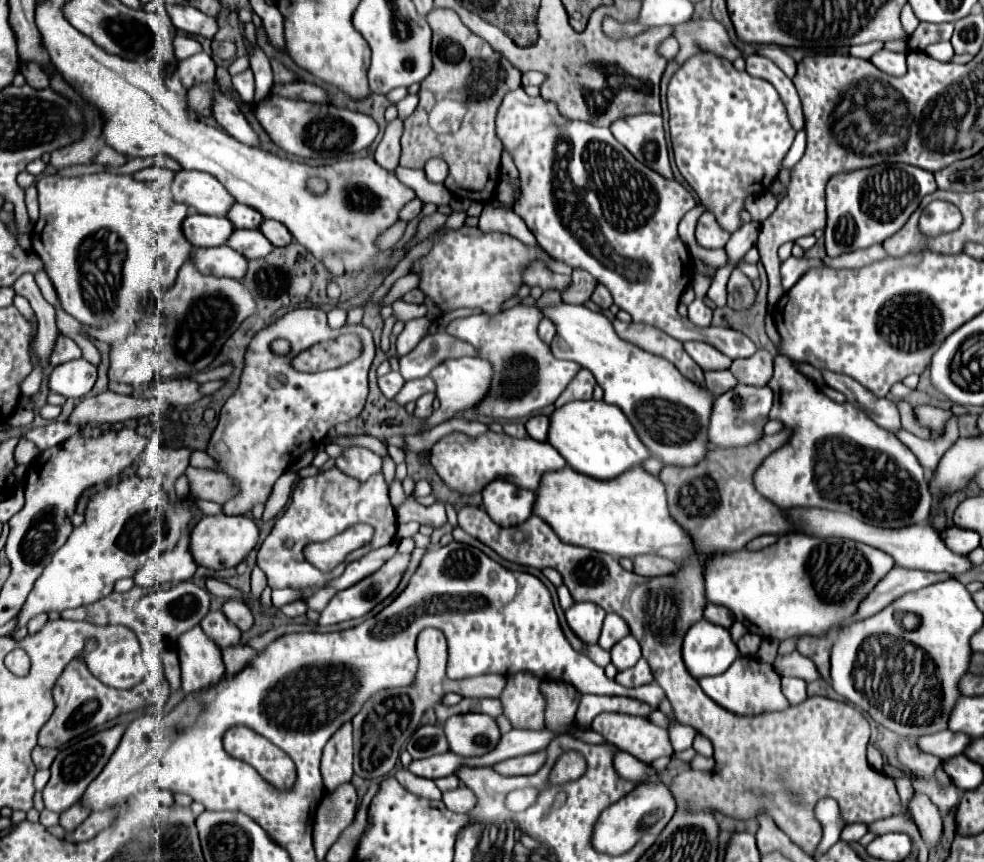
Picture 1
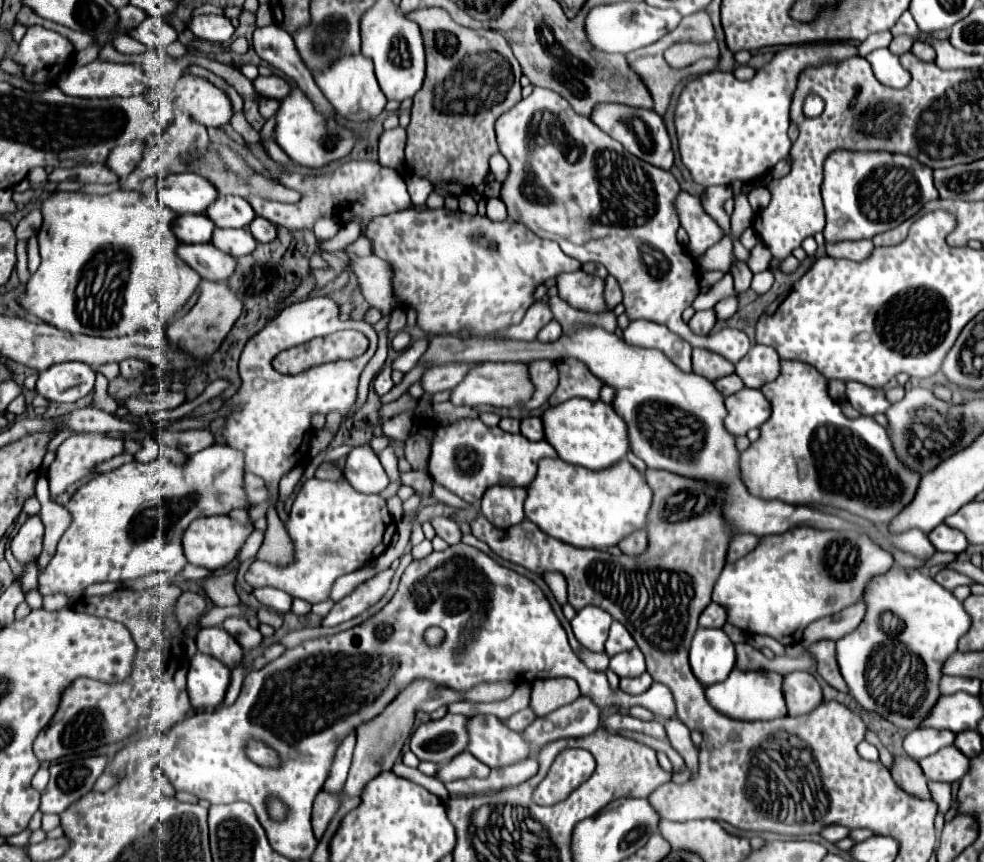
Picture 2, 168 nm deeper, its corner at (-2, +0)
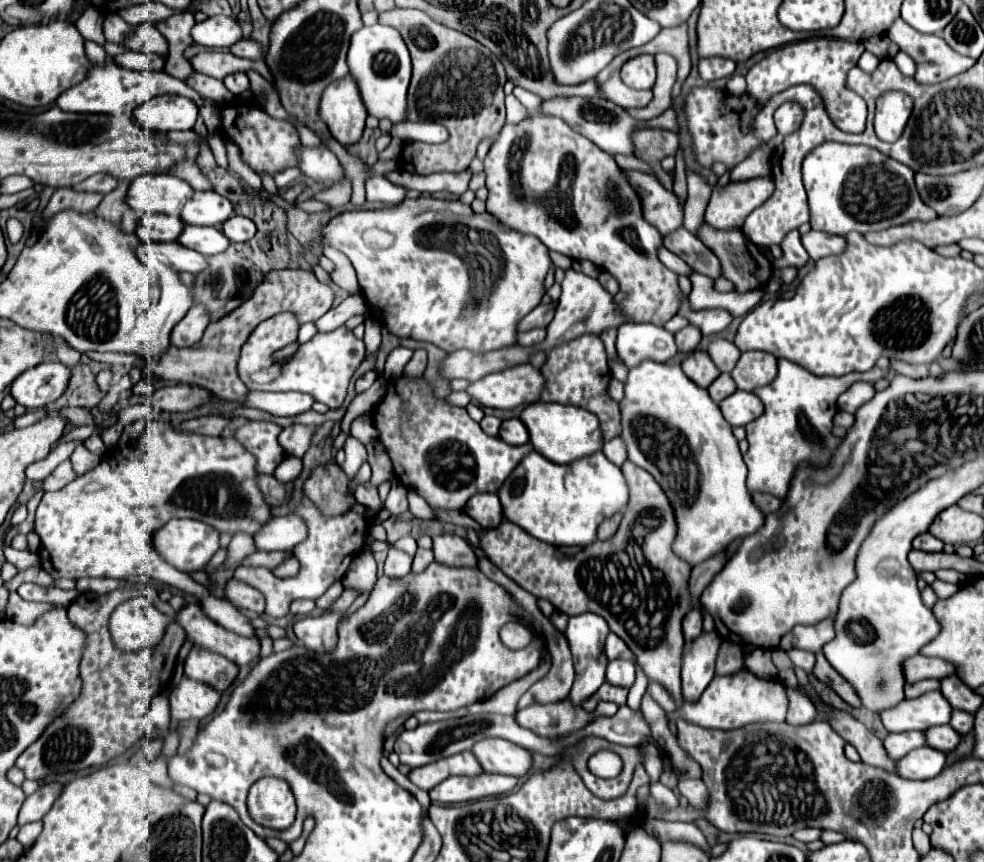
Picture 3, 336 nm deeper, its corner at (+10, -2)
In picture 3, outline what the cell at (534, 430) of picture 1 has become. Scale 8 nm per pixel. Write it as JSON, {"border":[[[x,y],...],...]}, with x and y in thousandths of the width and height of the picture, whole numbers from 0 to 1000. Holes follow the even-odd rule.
{"border":[[[529,486],[511,488],[509,500],[507,500],[507,507],[509,507],[513,514],[517,514],[517,516],[534,516],[534,514],[538,514],[538,500],[536,500],[536,495],[529,491]]]}

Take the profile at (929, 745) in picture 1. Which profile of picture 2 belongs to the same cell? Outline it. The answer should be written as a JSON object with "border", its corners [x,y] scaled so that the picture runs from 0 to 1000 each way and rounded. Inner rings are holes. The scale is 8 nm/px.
{"border":[[[938,843],[938,846],[930,846],[926,848],[920,860],[918,860],[918,869],[920,874],[926,878],[926,881],[938,881],[938,878],[944,878],[948,874],[952,874],[954,869],[958,867],[964,867],[968,864],[971,860],[971,853],[964,850],[964,848],[952,848],[952,846],[944,846],[944,843]]]}

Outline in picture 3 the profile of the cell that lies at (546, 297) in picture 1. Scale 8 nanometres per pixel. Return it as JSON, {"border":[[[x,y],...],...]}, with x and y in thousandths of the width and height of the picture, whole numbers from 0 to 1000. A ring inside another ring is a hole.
{"border":[[[592,389],[584,396],[572,398],[560,407],[556,407],[556,419],[552,423],[554,435],[554,451],[550,458],[550,465],[564,465],[572,470],[584,470],[590,474],[601,477],[607,481],[613,500],[613,509],[621,512],[631,502],[631,479],[629,468],[623,465],[617,456],[621,430],[617,423],[617,410],[613,405],[613,398],[607,389]]]}

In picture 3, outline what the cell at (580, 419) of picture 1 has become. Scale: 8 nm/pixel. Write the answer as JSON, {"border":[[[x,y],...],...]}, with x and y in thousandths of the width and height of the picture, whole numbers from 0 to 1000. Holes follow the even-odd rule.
{"border":[[[540,468],[529,477],[527,484],[536,500],[538,500],[538,514],[546,526],[550,526],[554,532],[562,537],[582,537],[595,528],[601,528],[613,519],[609,486],[601,481],[595,474],[582,472],[582,470],[570,470],[570,468]]]}

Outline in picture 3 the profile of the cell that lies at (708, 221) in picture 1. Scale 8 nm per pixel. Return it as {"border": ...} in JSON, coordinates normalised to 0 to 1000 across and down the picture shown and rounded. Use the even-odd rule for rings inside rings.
{"border":[[[635,196],[639,203],[647,226],[651,226],[651,240],[655,256],[660,256],[672,273],[680,273],[694,259],[694,240],[690,238],[690,231],[686,224],[680,224],[674,219],[674,215],[660,201]]]}

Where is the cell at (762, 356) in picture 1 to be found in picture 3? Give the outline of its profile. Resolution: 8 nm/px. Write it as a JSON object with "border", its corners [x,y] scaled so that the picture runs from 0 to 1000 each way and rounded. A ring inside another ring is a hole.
{"border":[[[757,407],[743,437],[747,440],[749,451],[765,454],[790,437],[790,416],[777,407]]]}

